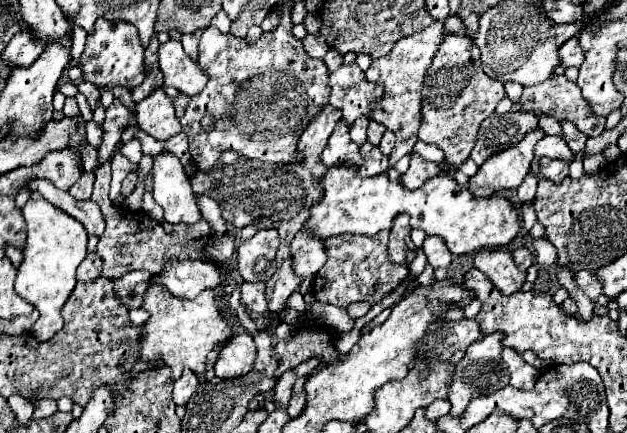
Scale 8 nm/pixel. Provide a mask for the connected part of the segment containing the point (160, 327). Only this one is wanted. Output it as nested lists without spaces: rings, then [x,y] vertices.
[[[150,285],[144,295],[142,309],[150,313],[150,319],[142,325],[138,339],[138,361],[130,369],[130,377],[144,369],[164,365],[172,369],[172,381],[180,377],[182,369],[192,369],[200,379],[206,375],[206,355],[216,343],[226,343],[232,337],[230,325],[222,319],[220,309],[212,297],[212,289],[204,289],[196,299],[176,299],[164,285]]]

